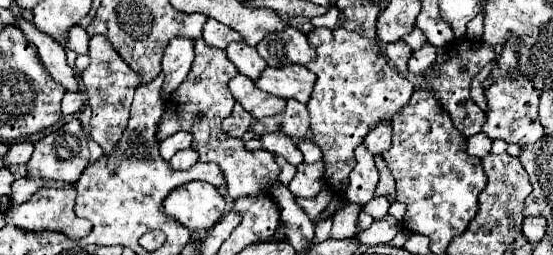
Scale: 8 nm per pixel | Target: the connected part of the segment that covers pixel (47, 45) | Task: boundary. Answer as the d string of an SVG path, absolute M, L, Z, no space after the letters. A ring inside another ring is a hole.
M21 21L21 31L37 47L41 63L45 65L49 75L59 85L63 85L67 91L79 91L75 71L69 67L69 63L65 59L65 49L57 41L53 41L49 35L41 33L31 21Z

